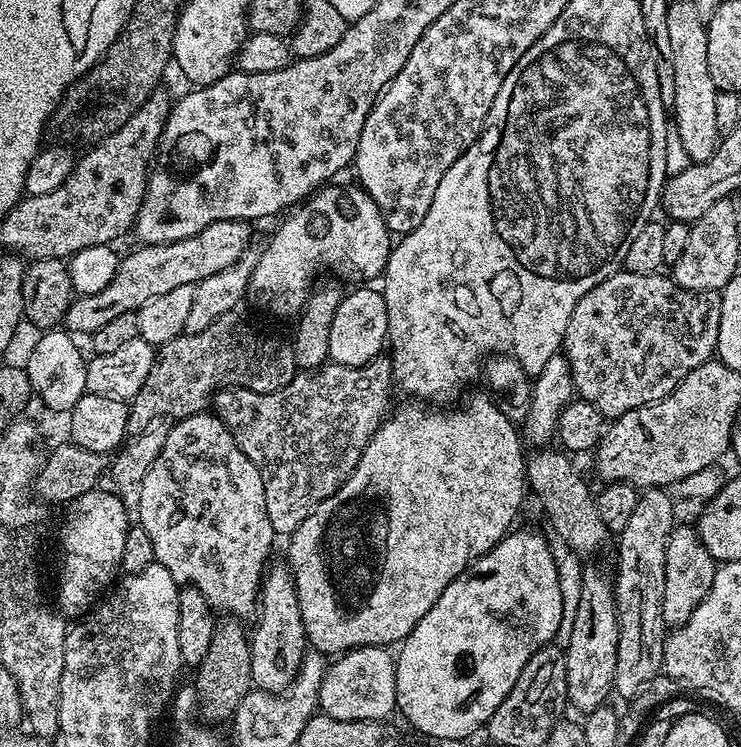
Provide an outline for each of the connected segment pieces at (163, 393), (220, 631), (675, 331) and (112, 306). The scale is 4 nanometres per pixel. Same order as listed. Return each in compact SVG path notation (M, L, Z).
M235 311L222 314L206 330L185 332L183 336L159 345L158 355L150 370L150 378L138 390L130 402L128 410L128 436L135 437L149 431L155 420L168 419L168 422L184 420L187 416L197 416L213 403L216 393L225 388L249 388L255 392L277 392L282 390L298 374L294 350L286 339L267 336L264 332L255 332L248 324L236 317Z
M224 618L217 623L214 639L210 642L210 651L194 672L198 716L200 712L199 719L212 726L220 726L216 724L223 720L224 723L231 721L232 715L238 710L238 702L242 702L242 698L246 698L246 694L254 688L250 670L250 632L240 624L243 623L236 618Z
M621 270L610 278L598 282L598 286L594 286L594 290L582 294L582 298L578 298L578 306L574 306L574 314L570 314L570 322L566 326L566 334L564 335L562 354L568 359L568 365L572 371L572 386L575 395L594 405L605 418L621 416L630 410L661 400L663 396L669 396L678 386L678 382L682 382L686 378L686 374L690 374L690 370L694 370L706 363L707 360L713 359L718 342L720 302L720 292L691 292L678 287L676 281L667 275L654 272L638 274L637 272Z
M223 220L206 226L196 236L182 238L169 244L145 244L136 246L129 256L125 255L118 266L118 274L110 280L106 290L98 290L98 294L76 296L72 305L66 310L63 327L69 333L85 332L91 334L106 326L106 322L118 318L118 314L137 312L150 298L158 298L158 294L166 294L178 286L199 284L210 278L210 274L218 274L218 270L226 270L234 266L249 251L248 239L252 232L242 220Z

